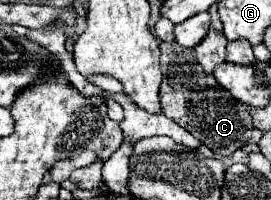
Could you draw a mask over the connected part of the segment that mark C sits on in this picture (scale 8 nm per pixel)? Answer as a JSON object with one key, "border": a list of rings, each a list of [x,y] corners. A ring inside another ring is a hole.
{"border":[[[159,43],[161,47],[161,67],[163,67],[163,83],[161,83],[161,109],[163,115],[173,119],[177,125],[193,133],[203,145],[213,149],[219,155],[231,155],[233,151],[247,145],[251,137],[251,115],[249,109],[233,99],[213,75],[205,75],[201,65],[193,59],[193,53],[177,43]]]}

